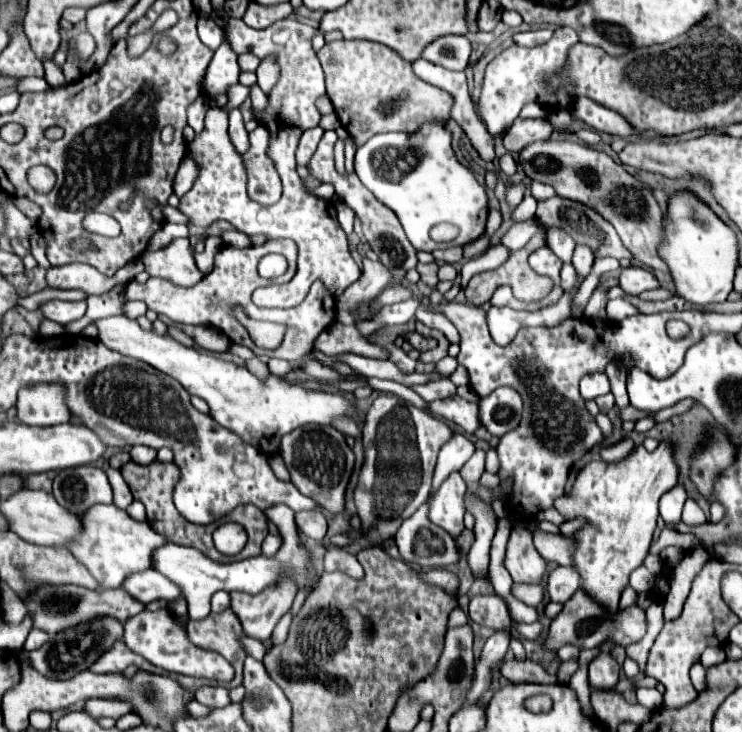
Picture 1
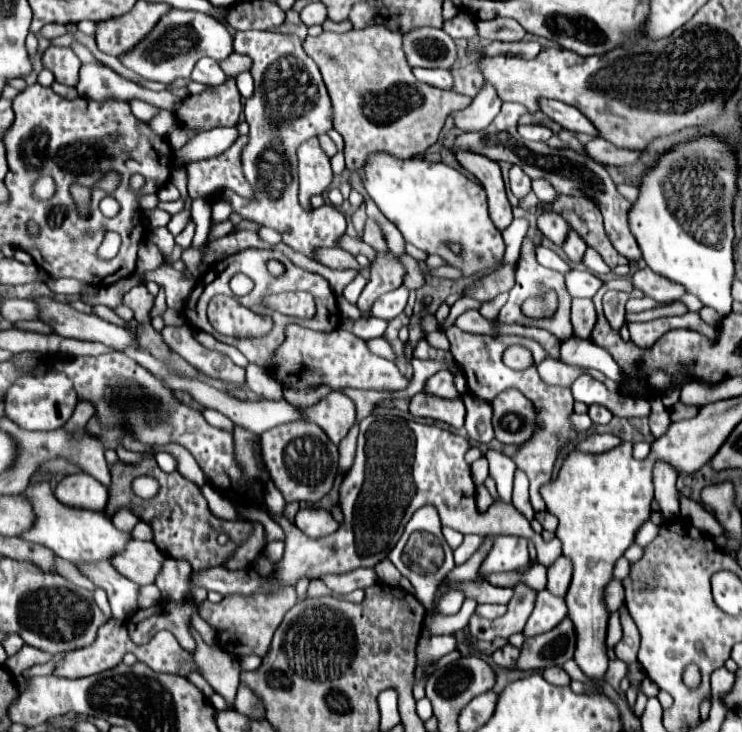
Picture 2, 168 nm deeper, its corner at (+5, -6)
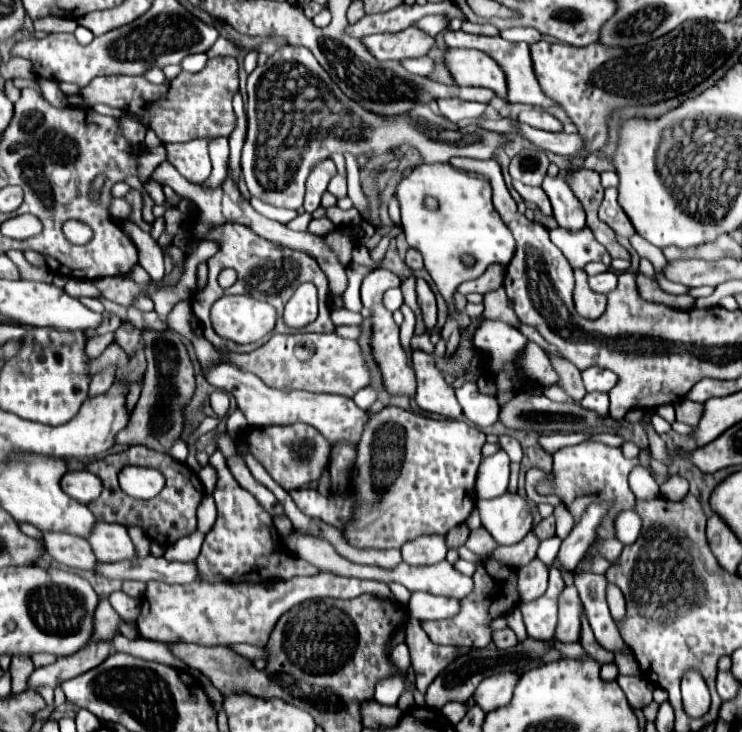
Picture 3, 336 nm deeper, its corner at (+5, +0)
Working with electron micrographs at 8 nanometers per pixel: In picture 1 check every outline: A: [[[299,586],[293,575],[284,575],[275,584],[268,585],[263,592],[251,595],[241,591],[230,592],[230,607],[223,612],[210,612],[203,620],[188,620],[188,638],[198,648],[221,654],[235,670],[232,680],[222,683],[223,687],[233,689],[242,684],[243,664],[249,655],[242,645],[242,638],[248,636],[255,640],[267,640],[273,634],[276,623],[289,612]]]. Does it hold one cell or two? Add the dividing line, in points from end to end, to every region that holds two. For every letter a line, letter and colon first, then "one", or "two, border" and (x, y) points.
A: two, border (230, 606), (239, 621), (247, 635)

